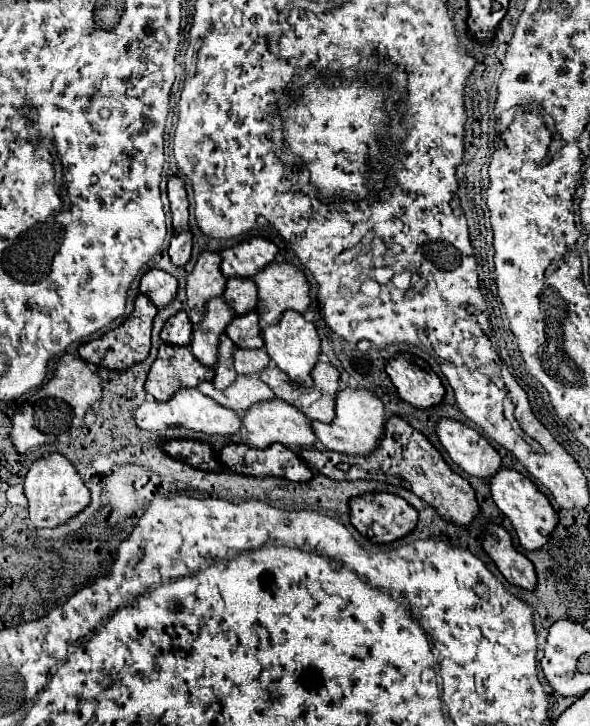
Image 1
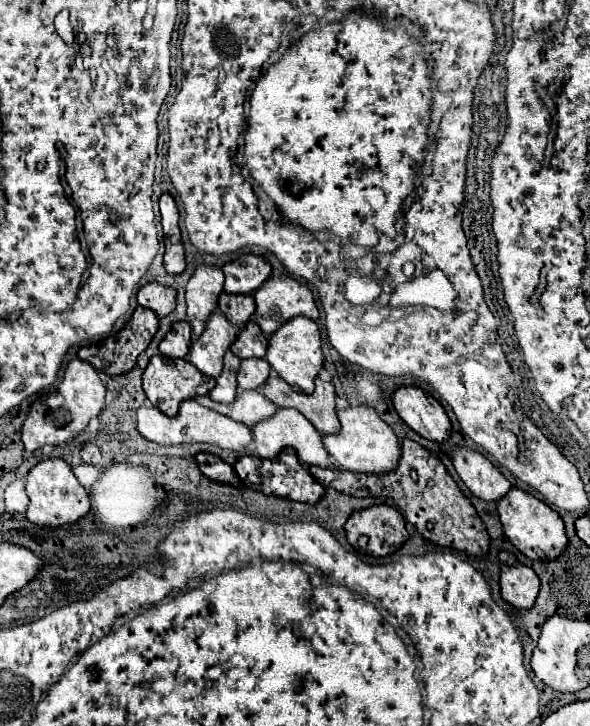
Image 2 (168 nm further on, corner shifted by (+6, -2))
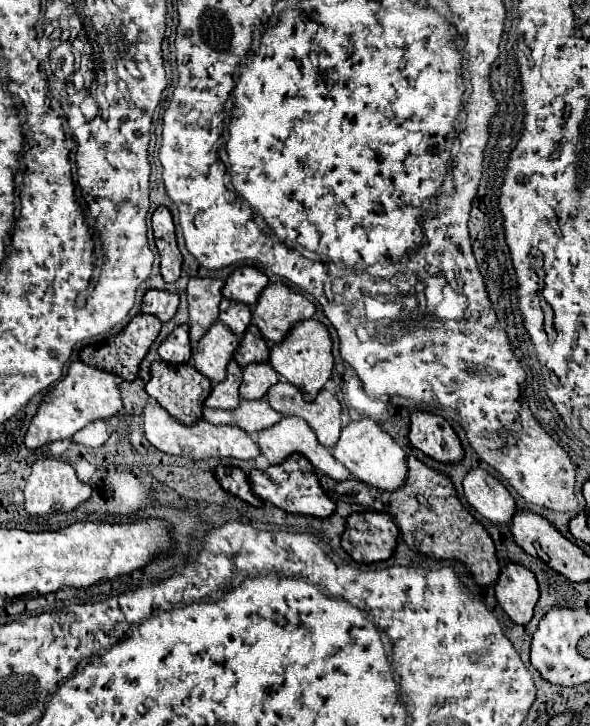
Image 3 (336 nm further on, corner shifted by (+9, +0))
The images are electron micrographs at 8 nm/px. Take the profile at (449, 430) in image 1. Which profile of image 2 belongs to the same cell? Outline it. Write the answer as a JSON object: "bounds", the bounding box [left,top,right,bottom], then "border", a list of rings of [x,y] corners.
{"bounds":[452,448,512,502],"border":[[[456,448],[452,454],[452,462],[462,482],[480,500],[498,502],[512,488],[512,484],[500,474],[500,470],[494,468],[488,458],[474,450]]]}

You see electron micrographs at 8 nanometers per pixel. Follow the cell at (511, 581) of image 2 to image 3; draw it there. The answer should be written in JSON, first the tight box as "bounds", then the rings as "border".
{"bounds":[495,564,539,624],"border":[[[507,564],[495,582],[495,596],[513,622],[527,624],[539,598],[535,574],[521,564]]]}

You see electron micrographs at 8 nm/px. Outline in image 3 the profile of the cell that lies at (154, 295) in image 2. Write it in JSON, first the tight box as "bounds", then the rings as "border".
{"bounds":[141,290,179,322],"border":[[[147,290],[143,296],[141,312],[153,314],[161,322],[167,322],[177,312],[177,306],[179,306],[179,294],[165,290]]]}

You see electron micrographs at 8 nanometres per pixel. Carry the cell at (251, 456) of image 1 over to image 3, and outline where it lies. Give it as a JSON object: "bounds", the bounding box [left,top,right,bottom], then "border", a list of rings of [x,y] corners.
{"bounds":[249,454,335,516],"border":[[[291,454],[281,464],[269,466],[267,470],[251,470],[249,472],[251,490],[265,502],[275,504],[277,508],[291,514],[313,514],[313,516],[329,516],[335,510],[335,502],[323,492],[315,468],[303,454]]]}

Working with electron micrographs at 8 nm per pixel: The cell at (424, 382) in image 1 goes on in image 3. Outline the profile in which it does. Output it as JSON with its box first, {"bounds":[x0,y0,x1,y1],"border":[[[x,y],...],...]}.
{"bounds":[409,410,463,462],"border":[[[425,410],[411,412],[409,440],[415,448],[439,462],[459,462],[463,458],[461,442],[443,416]]]}

